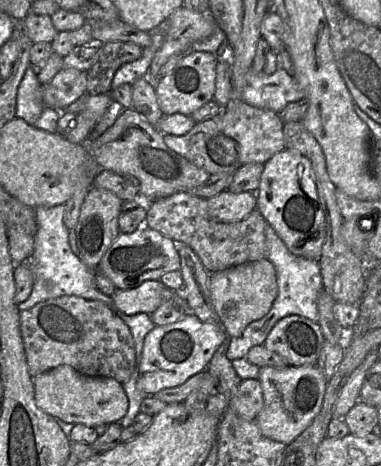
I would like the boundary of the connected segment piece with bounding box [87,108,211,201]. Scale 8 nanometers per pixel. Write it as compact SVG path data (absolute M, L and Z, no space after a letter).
M124 108L113 125L100 136L95 136L93 129L87 147L91 149L100 169L135 177L144 201L153 201L178 192L193 190L211 175L169 148L163 134L134 108Z

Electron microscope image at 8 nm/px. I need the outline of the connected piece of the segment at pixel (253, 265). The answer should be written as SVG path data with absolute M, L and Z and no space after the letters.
M268 259L246 262L210 273L209 288L213 308L225 332L240 337L246 327L263 318L271 309L278 292L276 269Z

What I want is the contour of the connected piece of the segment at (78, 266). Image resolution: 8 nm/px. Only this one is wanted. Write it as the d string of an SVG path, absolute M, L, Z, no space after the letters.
M57 205L52 207L36 207L36 222L38 231L36 233L35 247L31 254L31 260L34 273L34 286L30 296L23 302L18 304L20 311L28 310L36 304L56 299L63 296L78 296L88 300L98 300L105 303L112 312L121 318L129 327L135 343L136 361L133 373L130 379L123 384L124 390L128 397L129 406L126 415L121 419L120 426L122 428L133 424L135 417L140 413L140 405L145 398L145 394L137 388L137 380L140 372L140 364L142 357L143 344L146 335L155 328L155 324L151 319L151 315L147 313L139 313L136 315L126 315L121 312L111 296L105 295L95 285L94 270L88 268L82 263L79 256L76 255L69 243L69 229L65 226L63 218L65 205Z

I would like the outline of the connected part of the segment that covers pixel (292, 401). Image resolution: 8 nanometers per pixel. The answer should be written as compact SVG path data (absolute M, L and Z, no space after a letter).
M289 365L283 368L259 368L258 381L263 392L263 408L256 423L265 437L288 445L321 412L329 380L318 365Z

